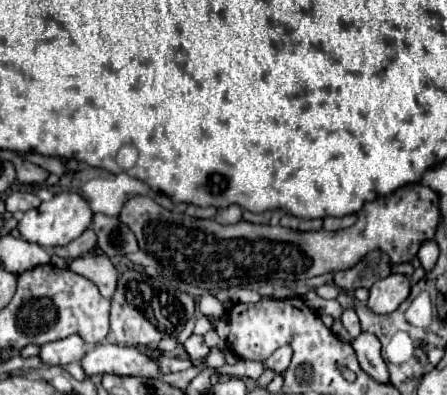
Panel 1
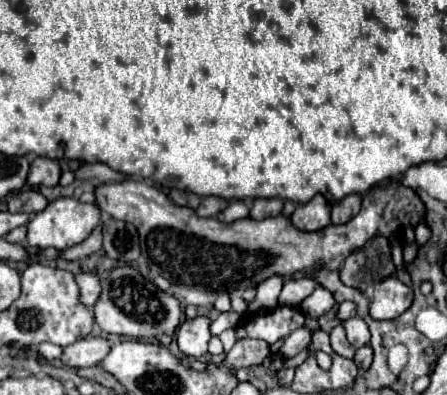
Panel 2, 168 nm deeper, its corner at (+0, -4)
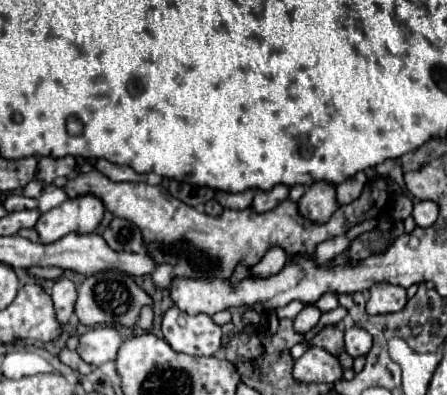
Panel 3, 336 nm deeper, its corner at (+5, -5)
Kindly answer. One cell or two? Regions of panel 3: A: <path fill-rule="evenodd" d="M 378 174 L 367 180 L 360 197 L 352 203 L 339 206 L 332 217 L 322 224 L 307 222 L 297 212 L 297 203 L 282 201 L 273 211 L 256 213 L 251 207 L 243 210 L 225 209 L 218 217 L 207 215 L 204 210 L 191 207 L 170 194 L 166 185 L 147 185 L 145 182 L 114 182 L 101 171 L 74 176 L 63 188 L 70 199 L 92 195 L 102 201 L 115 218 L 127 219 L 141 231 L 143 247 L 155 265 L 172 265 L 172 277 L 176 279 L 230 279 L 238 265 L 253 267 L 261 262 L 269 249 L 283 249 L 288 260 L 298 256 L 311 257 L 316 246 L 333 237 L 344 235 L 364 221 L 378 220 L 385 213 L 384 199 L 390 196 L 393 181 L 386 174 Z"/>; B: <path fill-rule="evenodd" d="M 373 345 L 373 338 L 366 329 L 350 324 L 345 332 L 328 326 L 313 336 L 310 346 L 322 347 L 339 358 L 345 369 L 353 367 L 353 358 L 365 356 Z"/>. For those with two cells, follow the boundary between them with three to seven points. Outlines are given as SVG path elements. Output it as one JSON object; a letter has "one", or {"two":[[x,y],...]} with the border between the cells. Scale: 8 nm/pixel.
{"A":"one","B":{"two":[[344,332],[343,348],[352,358]]}}

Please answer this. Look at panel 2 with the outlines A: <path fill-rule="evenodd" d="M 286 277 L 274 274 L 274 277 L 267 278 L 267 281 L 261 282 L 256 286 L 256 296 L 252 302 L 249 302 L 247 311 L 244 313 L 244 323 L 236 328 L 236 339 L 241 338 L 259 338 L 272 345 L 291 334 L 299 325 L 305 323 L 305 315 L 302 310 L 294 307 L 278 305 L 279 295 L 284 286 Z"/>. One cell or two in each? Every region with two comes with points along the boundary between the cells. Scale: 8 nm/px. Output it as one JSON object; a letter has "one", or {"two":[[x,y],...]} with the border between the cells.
{"A":{"two":[[278,305],[263,314],[253,315],[244,319]]}}

